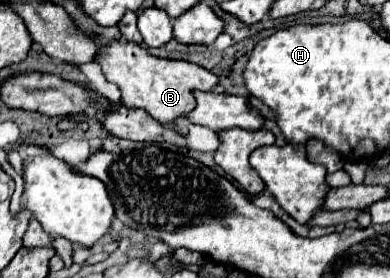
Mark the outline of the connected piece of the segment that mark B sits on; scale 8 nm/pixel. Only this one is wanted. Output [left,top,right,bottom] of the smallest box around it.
[96,40,218,124]

